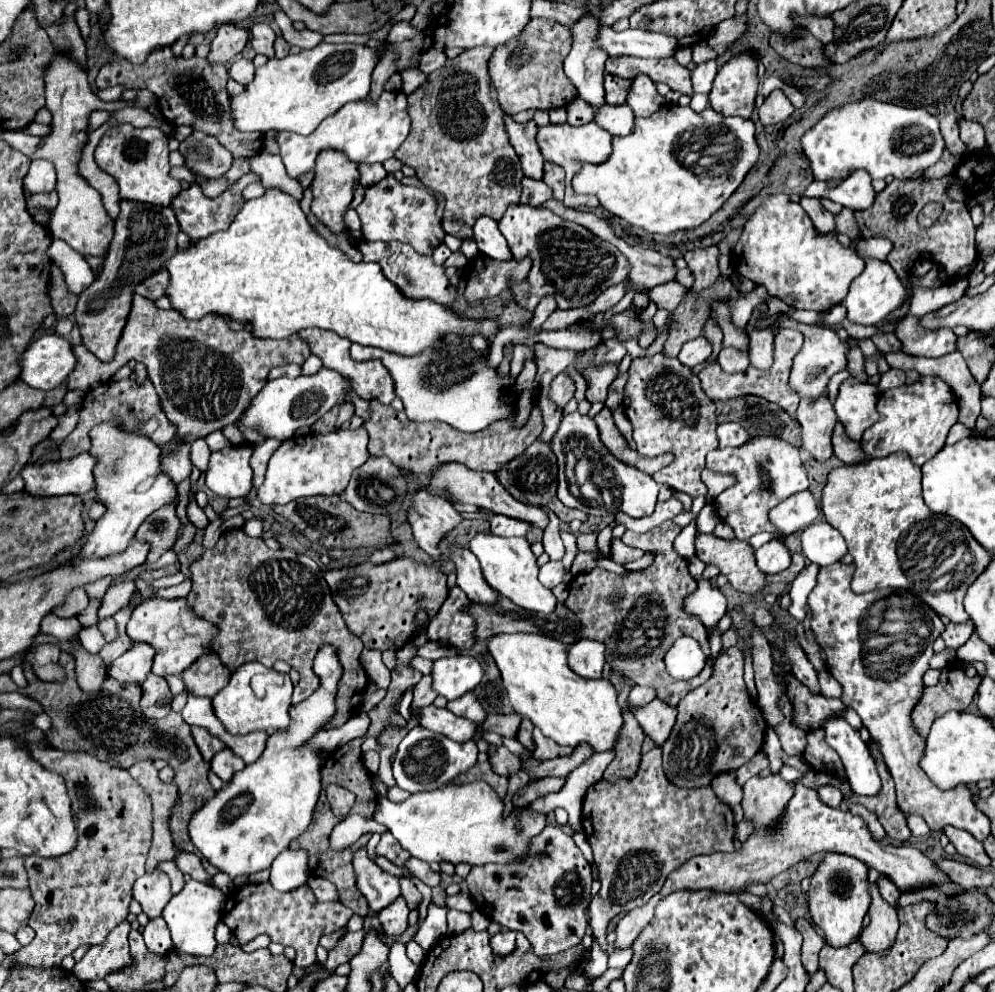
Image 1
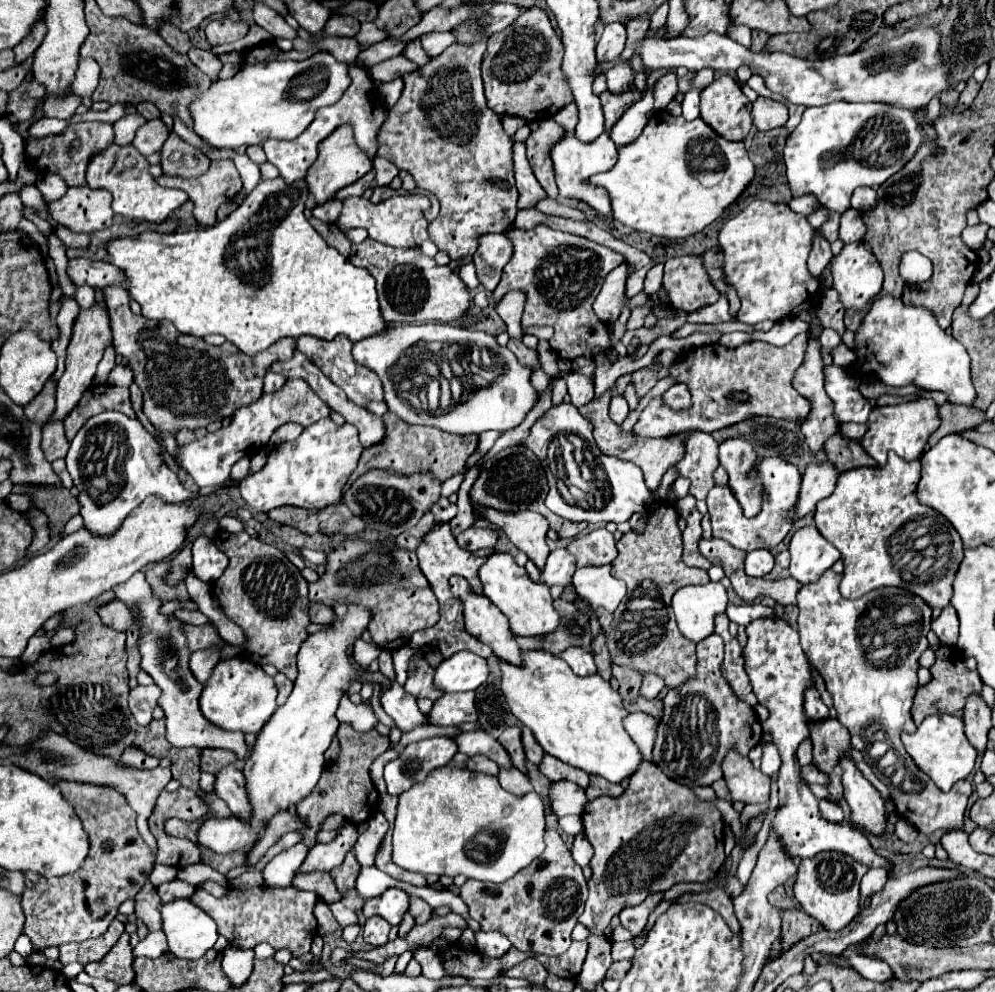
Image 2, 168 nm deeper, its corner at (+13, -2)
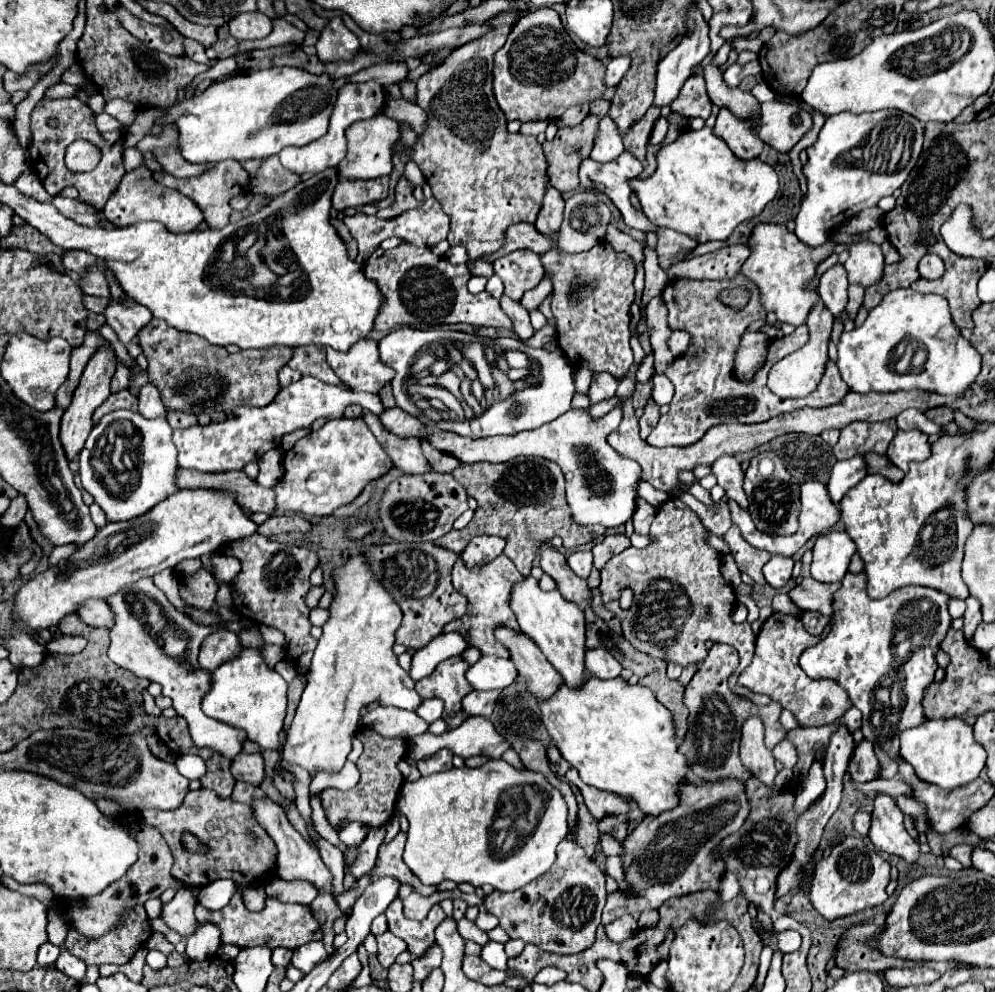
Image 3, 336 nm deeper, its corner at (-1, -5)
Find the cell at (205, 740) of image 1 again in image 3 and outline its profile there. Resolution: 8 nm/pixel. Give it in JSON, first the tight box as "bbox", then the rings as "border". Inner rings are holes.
{"bbox":[230,753,264,785],"border":[[[240,753],[232,759],[230,765],[230,773],[236,781],[244,781],[244,783],[252,783],[252,785],[260,785],[262,777],[264,777],[264,761],[260,753]]]}

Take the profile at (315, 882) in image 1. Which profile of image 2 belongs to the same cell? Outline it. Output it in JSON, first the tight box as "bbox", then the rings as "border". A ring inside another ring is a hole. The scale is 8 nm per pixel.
{"bbox":[330,902,358,928],"border":[[[336,902],[336,904],[330,904],[330,910],[334,914],[334,918],[338,920],[338,924],[344,928],[344,926],[350,926],[350,924],[358,924],[358,914],[350,908],[346,908],[342,902]]]}

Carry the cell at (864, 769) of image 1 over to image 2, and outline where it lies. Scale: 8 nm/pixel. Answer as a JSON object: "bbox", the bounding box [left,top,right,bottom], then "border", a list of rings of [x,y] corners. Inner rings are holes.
{"bbox":[840,756,886,836],"border":[[[844,756],[840,766],[844,768],[842,782],[844,798],[850,806],[850,824],[862,832],[882,836],[886,832],[886,812],[880,792],[862,776],[850,756]]]}

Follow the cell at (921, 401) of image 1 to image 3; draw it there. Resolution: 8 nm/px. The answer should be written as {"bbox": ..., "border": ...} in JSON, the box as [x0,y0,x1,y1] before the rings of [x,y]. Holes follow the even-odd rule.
{"bbox":[888,429,930,473],"border":[[[898,429],[896,437],[888,447],[888,459],[892,459],[892,463],[900,467],[904,473],[908,471],[910,461],[926,461],[928,453],[930,453],[928,435],[918,429],[910,431]]]}

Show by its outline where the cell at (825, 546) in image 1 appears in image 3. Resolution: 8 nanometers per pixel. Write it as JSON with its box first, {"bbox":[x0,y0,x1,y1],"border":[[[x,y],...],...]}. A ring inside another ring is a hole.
{"bbox":[810,531,856,583],"border":[[[844,531],[818,535],[812,547],[814,559],[810,565],[810,575],[822,583],[838,583],[846,575],[854,553],[856,545]]]}

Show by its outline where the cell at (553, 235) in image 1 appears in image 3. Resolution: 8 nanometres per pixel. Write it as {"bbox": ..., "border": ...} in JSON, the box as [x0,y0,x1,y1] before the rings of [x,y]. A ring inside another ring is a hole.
{"bbox":[540,241,634,377],"border":[[[602,241],[596,247],[582,253],[562,253],[556,247],[540,255],[544,263],[544,275],[552,279],[552,313],[556,317],[558,345],[574,367],[590,369],[592,373],[608,371],[614,377],[622,377],[632,365],[632,347],[630,347],[630,305],[634,303],[634,263],[630,255],[618,253],[610,243]]]}

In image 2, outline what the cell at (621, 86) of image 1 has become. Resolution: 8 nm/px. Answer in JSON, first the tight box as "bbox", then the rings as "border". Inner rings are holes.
{"bbox":[600,90,642,132],"border":[[[630,90],[624,94],[612,94],[604,92],[600,96],[602,108],[604,108],[604,118],[606,118],[606,132],[612,130],[612,126],[618,122],[618,118],[638,100],[642,100],[642,94],[638,90]]]}

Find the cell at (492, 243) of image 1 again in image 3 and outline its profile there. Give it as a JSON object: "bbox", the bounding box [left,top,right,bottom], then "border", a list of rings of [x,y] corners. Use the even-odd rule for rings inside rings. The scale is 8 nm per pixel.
{"bbox":[492,249,544,301],"border":[[[528,249],[512,251],[496,259],[492,267],[494,273],[504,283],[504,295],[514,301],[518,301],[524,291],[536,287],[544,277],[544,267],[540,263],[540,257]]]}

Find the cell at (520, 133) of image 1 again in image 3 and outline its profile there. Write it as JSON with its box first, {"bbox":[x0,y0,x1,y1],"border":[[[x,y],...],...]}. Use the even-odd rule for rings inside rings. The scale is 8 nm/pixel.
{"bbox":[536,183,564,233],"border":[[[548,183],[546,193],[544,193],[544,201],[542,201],[542,209],[540,209],[538,219],[536,219],[536,229],[542,231],[542,233],[558,231],[560,223],[562,223],[562,213],[564,213],[564,199]]]}

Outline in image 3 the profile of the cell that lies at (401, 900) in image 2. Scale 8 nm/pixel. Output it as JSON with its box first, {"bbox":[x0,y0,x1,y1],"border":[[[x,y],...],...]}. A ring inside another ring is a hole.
{"bbox":[386,899,446,957],"border":[[[394,899],[390,903],[390,907],[386,909],[388,929],[408,943],[408,949],[410,949],[412,957],[422,955],[434,943],[436,923],[440,923],[440,919],[444,919],[444,917],[446,915],[444,915],[444,911],[442,911],[442,907],[438,903],[430,909],[430,913],[428,913],[428,917],[424,921],[406,919],[402,915],[402,901],[400,899]]]}

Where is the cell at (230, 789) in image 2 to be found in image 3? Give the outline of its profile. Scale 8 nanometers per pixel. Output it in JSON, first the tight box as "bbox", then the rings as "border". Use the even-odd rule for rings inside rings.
{"bbox":[250,797,332,893],"border":[[[270,797],[252,799],[250,801],[250,807],[252,807],[252,813],[254,813],[256,821],[260,823],[260,827],[276,843],[276,849],[278,849],[278,875],[280,875],[280,879],[288,879],[288,881],[304,879],[304,881],[310,881],[312,885],[316,885],[318,891],[332,893],[332,875],[326,869],[326,865],[322,863],[320,853],[308,841],[304,841],[304,837],[292,827],[292,823],[286,817],[286,811],[276,801],[272,801]]]}

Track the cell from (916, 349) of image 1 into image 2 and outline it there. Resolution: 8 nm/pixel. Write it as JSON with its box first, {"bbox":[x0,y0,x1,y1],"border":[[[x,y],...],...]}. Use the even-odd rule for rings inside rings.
{"bbox":[852,296,976,406],"border":[[[892,296],[876,298],[856,332],[852,350],[856,354],[856,362],[852,364],[852,370],[860,376],[874,374],[878,380],[882,380],[888,386],[916,384],[918,390],[926,390],[926,392],[938,390],[938,392],[944,392],[948,402],[952,404],[970,406],[976,398],[976,392],[970,380],[970,356],[966,348],[938,326],[934,312],[930,312],[928,308],[904,304],[902,298],[892,298]]]}

